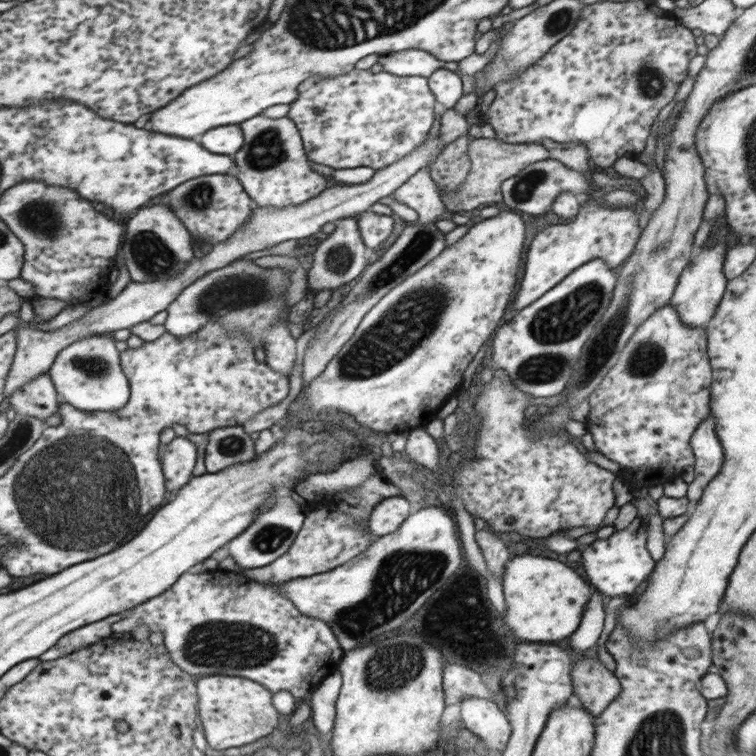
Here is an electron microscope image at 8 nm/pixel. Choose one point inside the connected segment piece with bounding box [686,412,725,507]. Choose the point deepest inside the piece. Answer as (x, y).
(709, 455)

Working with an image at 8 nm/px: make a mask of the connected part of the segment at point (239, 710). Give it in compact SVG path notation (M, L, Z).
M208 676L198 682L198 723L204 728L209 750L226 750L244 744L252 744L262 736L268 736L276 724L278 714L272 706L272 694L248 679L241 677Z

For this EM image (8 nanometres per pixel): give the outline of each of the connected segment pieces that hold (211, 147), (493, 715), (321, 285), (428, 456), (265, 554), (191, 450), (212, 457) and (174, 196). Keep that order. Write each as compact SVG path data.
M239 125L218 126L205 132L200 144L214 154L233 156L242 148L243 132Z
M466 698L466 700L461 702L460 706L461 720L464 726L466 726L470 732L476 734L482 741L486 742L487 747L494 755L501 754L506 749L507 743L511 738L511 725L507 720L507 715L504 715L504 713L497 708L497 704L490 702L490 700L484 700L484 698Z
M358 217L343 219L336 222L335 225L334 232L313 253L314 262L312 262L312 268L308 270L307 284L315 292L326 290L326 288L334 290L346 283L354 282L368 267L366 256L364 256L367 246L358 230Z
M422 426L408 433L404 456L426 468L436 468L438 464L438 446L436 439L430 436Z
M282 494L276 498L275 505L270 507L269 511L260 513L244 532L228 542L228 554L244 570L268 566L288 552L304 522L305 512L302 511L301 506L295 503L292 497Z
M174 437L161 446L161 461L165 472L166 490L176 494L193 478L192 470L198 452L196 445L186 437Z
M243 426L212 429L204 450L206 473L224 470L233 464L251 461L257 454L255 441Z
M230 172L190 178L166 194L166 202L177 212L182 223L190 226L192 238L202 237L213 245L226 243L240 227L244 227L254 206L238 177Z

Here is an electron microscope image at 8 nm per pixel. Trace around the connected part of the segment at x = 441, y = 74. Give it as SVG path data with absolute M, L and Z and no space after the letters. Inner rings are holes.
M436 69L428 78L430 90L439 104L448 109L454 108L462 98L462 79L457 73L445 69Z

